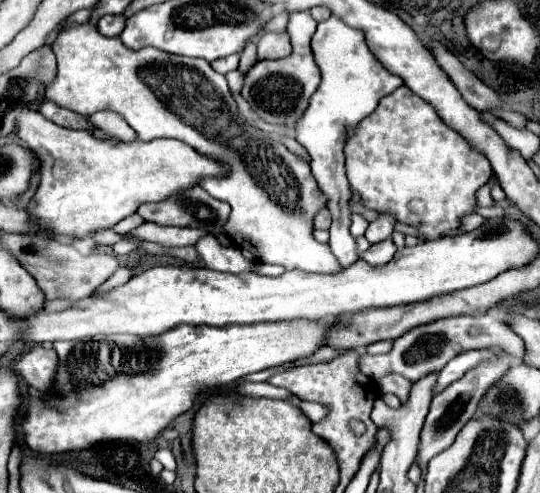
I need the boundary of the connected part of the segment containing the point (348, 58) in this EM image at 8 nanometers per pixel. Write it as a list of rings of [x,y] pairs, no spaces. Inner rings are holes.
[[[332,16],[318,24],[316,34],[312,36],[312,54],[314,54],[314,62],[320,68],[322,82],[320,82],[318,90],[312,94],[310,106],[306,108],[304,116],[296,122],[296,140],[310,152],[310,156],[312,156],[312,162],[310,162],[312,174],[314,174],[318,186],[330,198],[330,202],[328,202],[328,210],[332,212],[330,248],[332,248],[332,254],[338,258],[338,262],[344,268],[348,268],[350,264],[354,264],[358,260],[358,254],[356,254],[356,240],[350,234],[350,206],[348,206],[348,200],[352,196],[352,190],[350,190],[346,170],[344,170],[344,152],[342,152],[342,148],[346,146],[348,138],[352,138],[352,134],[356,132],[356,126],[362,122],[362,118],[366,118],[366,116],[370,116],[374,112],[380,98],[384,98],[384,96],[392,94],[396,88],[404,86],[404,80],[400,76],[396,76],[396,74],[390,74],[380,64],[380,60],[370,52],[362,30],[344,26],[344,22],[340,22],[338,18],[332,18]]]

